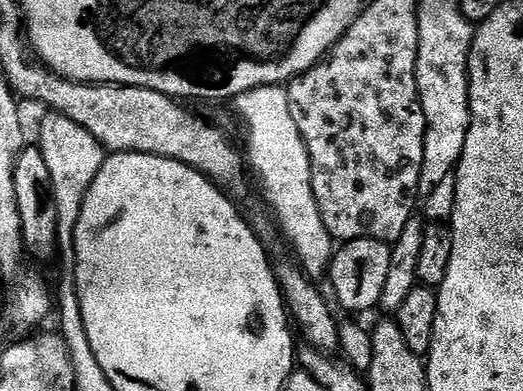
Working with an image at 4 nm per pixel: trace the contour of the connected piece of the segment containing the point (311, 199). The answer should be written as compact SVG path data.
M281 84L262 86L235 96L232 107L246 127L245 151L248 153L253 175L255 172L262 179L268 199L274 200L278 196L276 220L281 231L290 235L290 244L295 252L293 255L301 266L302 273L309 280L325 281L330 275L330 264L334 261L336 241L328 226L324 226L324 218L320 218L320 206L316 206L310 155L296 126L296 118L292 118L289 91Z

